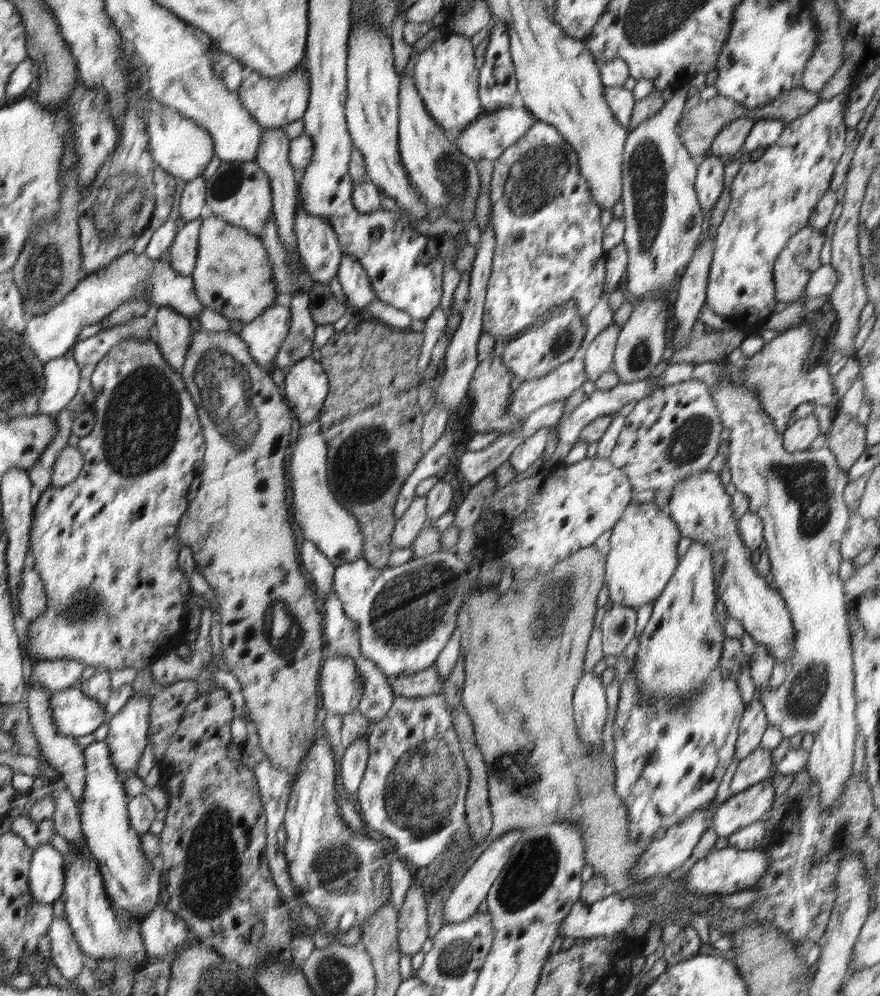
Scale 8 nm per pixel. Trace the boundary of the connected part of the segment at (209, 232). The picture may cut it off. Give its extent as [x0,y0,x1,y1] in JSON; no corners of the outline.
[191,214,277,322]

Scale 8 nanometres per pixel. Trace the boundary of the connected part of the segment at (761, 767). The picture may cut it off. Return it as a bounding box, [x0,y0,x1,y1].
[730,747,775,795]

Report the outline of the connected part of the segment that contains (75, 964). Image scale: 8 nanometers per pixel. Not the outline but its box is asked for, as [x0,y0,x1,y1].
[48,894,84,980]

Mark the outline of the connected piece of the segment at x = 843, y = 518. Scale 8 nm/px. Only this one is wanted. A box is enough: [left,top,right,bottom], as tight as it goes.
[709,381,858,811]

